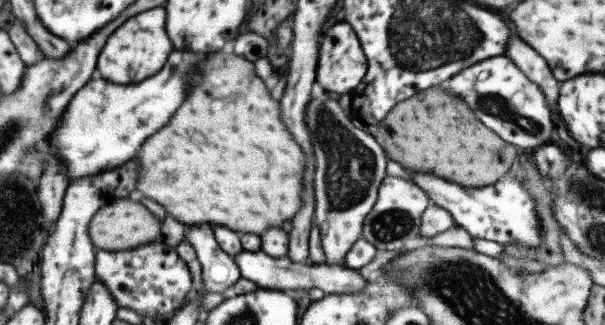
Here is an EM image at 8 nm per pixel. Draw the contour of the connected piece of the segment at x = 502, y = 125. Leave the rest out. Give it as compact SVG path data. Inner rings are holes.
M504 54L480 60L458 72L455 78L448 78L447 84L441 82L440 86L451 94L461 96L463 102L481 120L481 124L493 130L501 140L522 150L530 152L540 147L553 130L544 92Z

